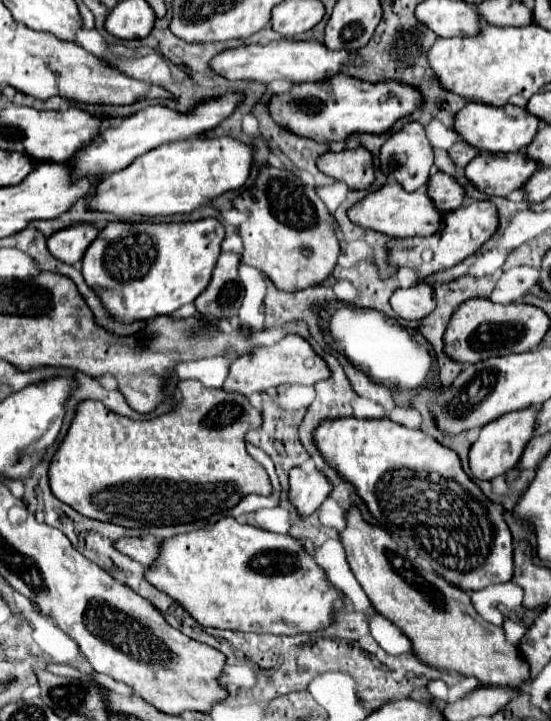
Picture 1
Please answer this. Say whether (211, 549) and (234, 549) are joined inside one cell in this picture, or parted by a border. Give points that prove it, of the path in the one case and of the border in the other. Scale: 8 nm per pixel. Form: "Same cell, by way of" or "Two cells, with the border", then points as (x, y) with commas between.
Same cell, by way of (223, 549)

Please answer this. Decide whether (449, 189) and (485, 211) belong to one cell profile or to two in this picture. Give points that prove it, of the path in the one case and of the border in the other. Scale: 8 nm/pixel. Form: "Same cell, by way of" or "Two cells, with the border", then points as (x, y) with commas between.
Two cells, with the border (443, 213), (458, 210), (462, 206), (462, 203), (464, 203), (466, 200)

